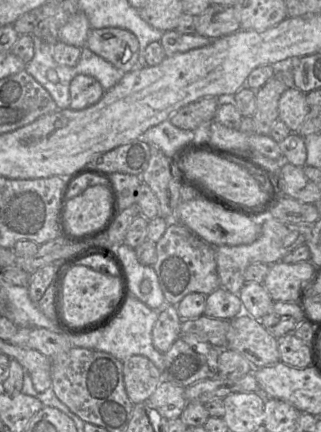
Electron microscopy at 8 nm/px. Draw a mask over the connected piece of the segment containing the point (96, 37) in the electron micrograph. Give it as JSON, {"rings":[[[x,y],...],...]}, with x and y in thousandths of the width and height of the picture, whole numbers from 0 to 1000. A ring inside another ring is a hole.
{"rings":[[[371,63],[283,67],[268,106],[386,169],[427,150],[433,95],[405,72]]]}

